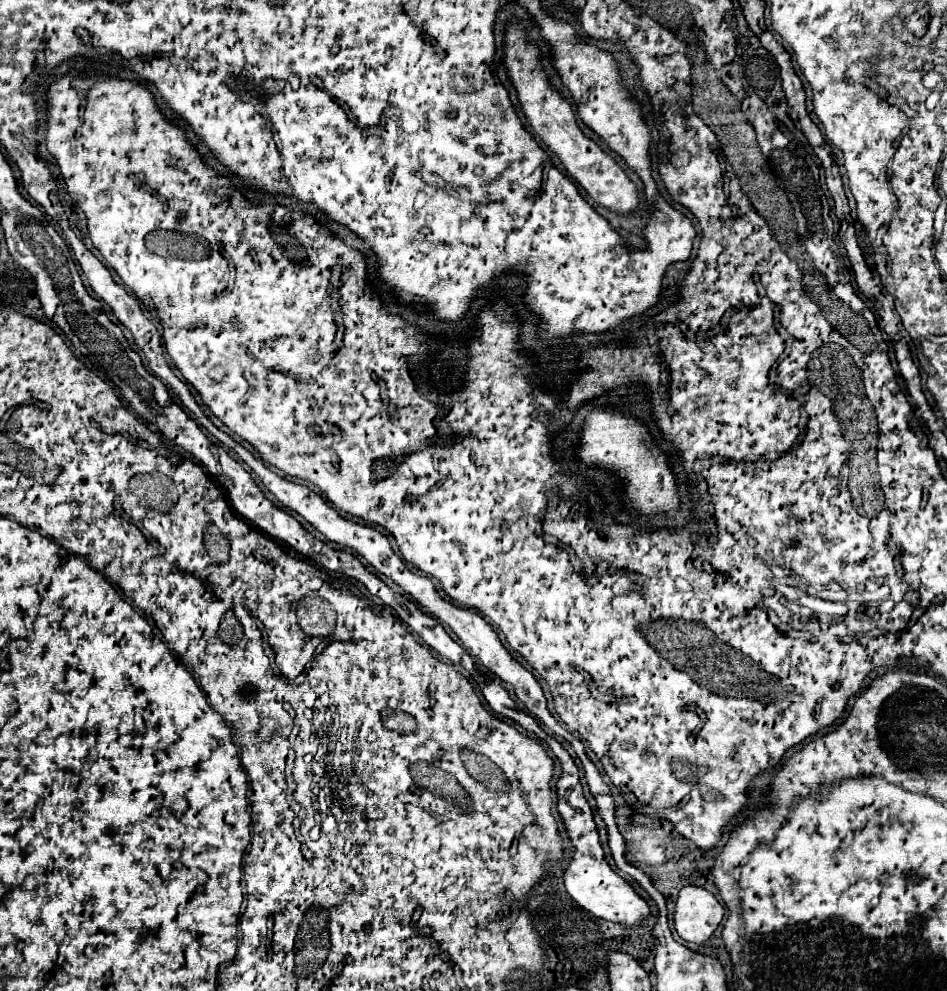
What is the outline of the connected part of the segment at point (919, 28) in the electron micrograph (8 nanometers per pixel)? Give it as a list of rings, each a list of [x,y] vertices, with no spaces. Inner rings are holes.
[[[912,15],[906,19],[906,27],[916,35],[922,35],[926,31],[926,19],[922,19],[922,15]]]

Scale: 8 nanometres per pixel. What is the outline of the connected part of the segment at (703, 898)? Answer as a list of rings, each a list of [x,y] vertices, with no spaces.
[[[684,887],[678,893],[678,901],[676,901],[676,909],[674,909],[674,929],[684,941],[704,943],[714,933],[714,929],[718,927],[722,917],[724,917],[724,907],[716,901],[716,897],[710,891],[706,891],[702,887],[692,891],[692,887]]]

